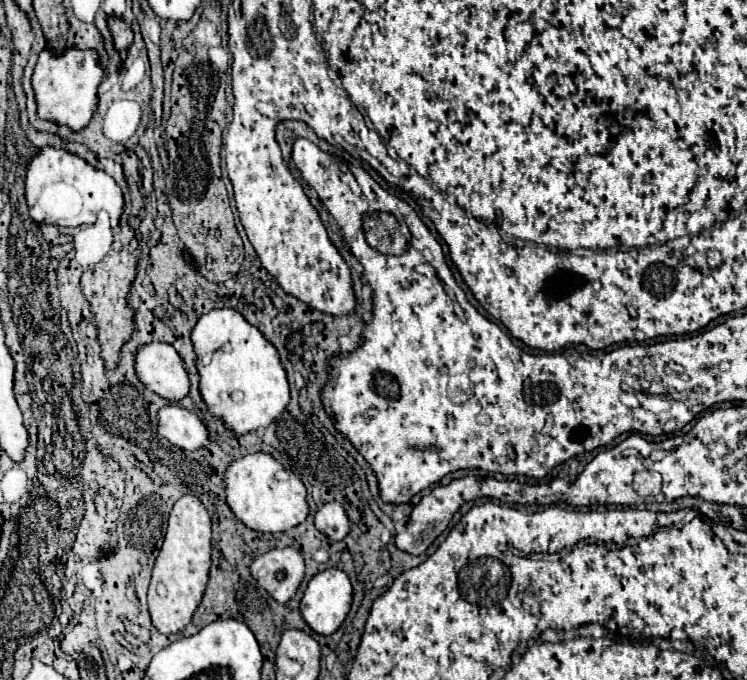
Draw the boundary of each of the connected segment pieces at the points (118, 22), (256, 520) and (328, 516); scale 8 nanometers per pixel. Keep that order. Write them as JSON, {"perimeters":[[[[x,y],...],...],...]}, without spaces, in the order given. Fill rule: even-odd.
{"perimeters":[[[[111,17],[109,19],[109,31],[115,39],[115,49],[117,51],[121,51],[121,49],[125,49],[133,43],[133,31],[121,17]]],[[[251,453],[233,461],[225,473],[227,483],[227,505],[235,511],[249,529],[263,533],[277,533],[301,525],[309,517],[307,489],[301,479],[287,471],[269,453]]],[[[331,501],[319,507],[315,515],[315,527],[333,541],[341,541],[349,533],[349,517],[341,503]]]]}

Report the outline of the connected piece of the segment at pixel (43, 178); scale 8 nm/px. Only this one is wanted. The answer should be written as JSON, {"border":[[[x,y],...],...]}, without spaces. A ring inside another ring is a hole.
{"border":[[[51,145],[41,149],[29,163],[25,179],[25,195],[29,215],[35,223],[45,221],[61,227],[91,225],[97,221],[101,213],[107,213],[111,227],[117,229],[125,209],[123,191],[109,173],[89,165],[85,159],[67,149],[55,149]]]}

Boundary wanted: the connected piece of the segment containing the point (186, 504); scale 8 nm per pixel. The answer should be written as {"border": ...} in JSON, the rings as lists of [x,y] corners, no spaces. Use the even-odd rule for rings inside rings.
{"border":[[[183,495],[169,517],[169,527],[149,583],[149,613],[153,625],[169,635],[191,623],[207,589],[211,569],[211,515],[197,495]]]}

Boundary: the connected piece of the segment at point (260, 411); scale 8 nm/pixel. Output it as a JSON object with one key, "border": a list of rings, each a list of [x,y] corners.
{"border":[[[223,307],[223,309],[213,309],[207,315],[203,315],[193,327],[191,341],[197,353],[199,389],[201,389],[203,401],[237,435],[255,431],[259,427],[267,427],[271,421],[275,421],[285,411],[289,403],[289,383],[287,383],[287,373],[279,361],[279,351],[237,309]]]}

